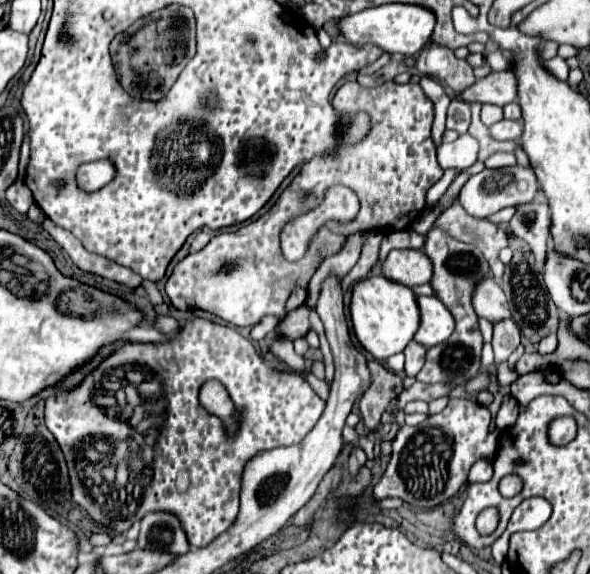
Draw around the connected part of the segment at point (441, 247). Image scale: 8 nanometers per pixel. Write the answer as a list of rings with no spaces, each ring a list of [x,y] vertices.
[[[429,230],[427,242],[425,242],[425,254],[433,262],[433,278],[431,286],[437,294],[437,298],[447,306],[447,310],[455,318],[455,332],[453,336],[427,350],[427,360],[421,372],[415,376],[423,384],[437,384],[437,382],[451,382],[453,388],[461,386],[471,380],[479,368],[481,368],[481,348],[483,348],[483,336],[479,330],[479,318],[471,306],[471,294],[475,292],[477,282],[491,276],[489,262],[483,258],[483,254],[473,244],[463,244],[459,240],[453,240],[443,230]]]

